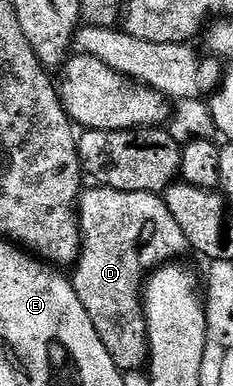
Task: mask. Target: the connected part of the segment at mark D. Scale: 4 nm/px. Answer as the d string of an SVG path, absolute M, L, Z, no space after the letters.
M106 186L94 187L88 187L82 193L77 205L77 224L81 229L83 253L79 256L79 265L73 275L75 293L91 315L95 329L101 334L116 366L120 370L139 368L142 364L144 367L149 360L147 321L142 298L145 281L152 270L182 257L179 255L189 248L188 236L170 212L162 195L154 192L119 192Z

